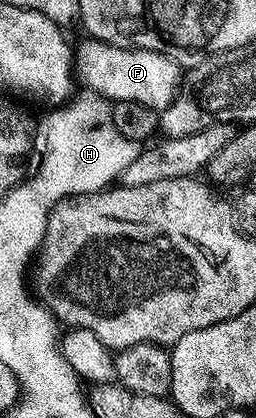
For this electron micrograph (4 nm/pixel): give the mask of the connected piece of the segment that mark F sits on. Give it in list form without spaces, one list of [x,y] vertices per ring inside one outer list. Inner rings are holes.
[[[94,39],[84,40],[75,45],[75,73],[80,84],[82,81],[89,88],[86,90],[90,94],[104,97],[110,102],[134,101],[135,103],[143,103],[147,107],[158,111],[164,111],[172,101],[174,104],[183,76],[182,66],[178,65],[176,61],[173,61],[167,55],[156,53],[150,49],[125,48]]]

